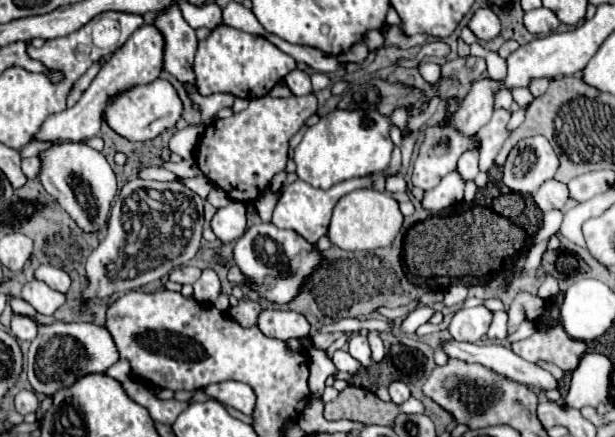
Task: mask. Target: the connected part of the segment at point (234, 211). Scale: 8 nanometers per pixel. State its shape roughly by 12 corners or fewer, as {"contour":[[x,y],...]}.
{"contour":[[229,202],[211,218],[221,242],[245,232],[245,204]]}

